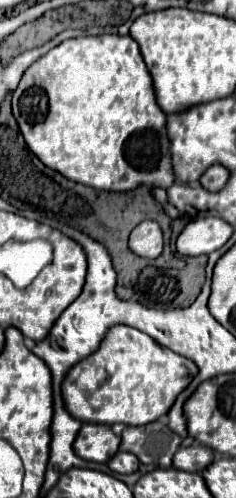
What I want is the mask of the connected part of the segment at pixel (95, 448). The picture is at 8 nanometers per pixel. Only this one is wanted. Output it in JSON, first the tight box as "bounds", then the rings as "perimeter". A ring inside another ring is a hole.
{"bounds":[74,423,120,463],"perimeter":[[[84,423],[74,441],[76,455],[96,463],[110,461],[112,455],[116,455],[118,447],[120,437],[114,435],[114,431],[108,425],[94,425],[94,423]]]}

